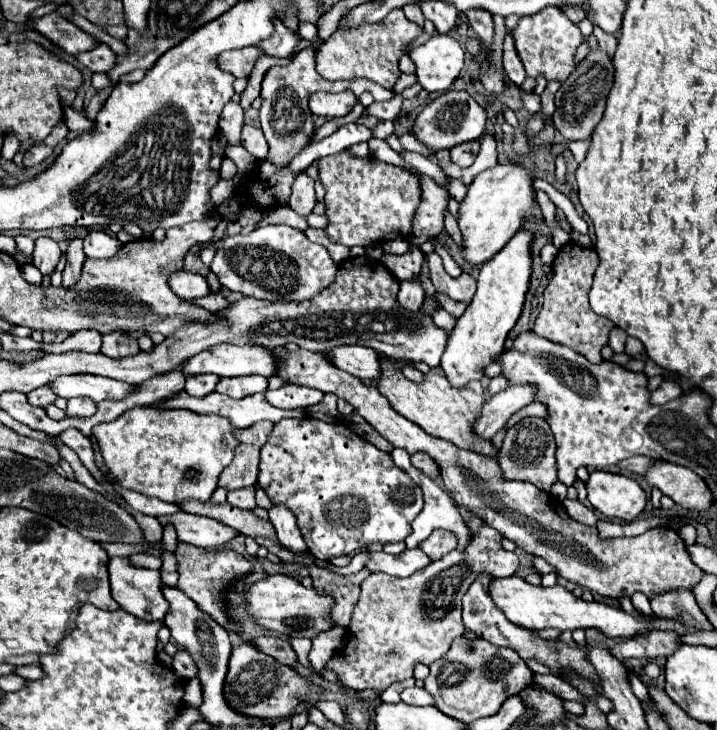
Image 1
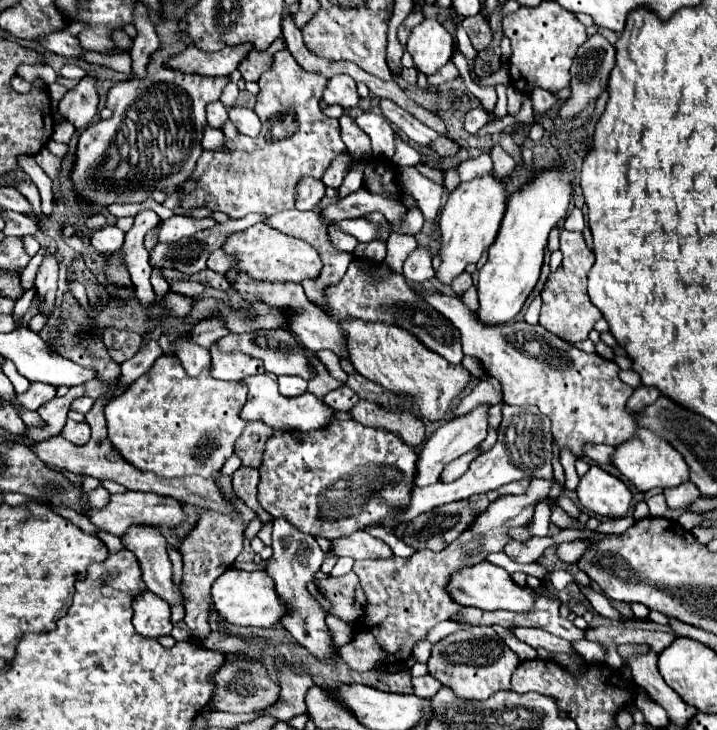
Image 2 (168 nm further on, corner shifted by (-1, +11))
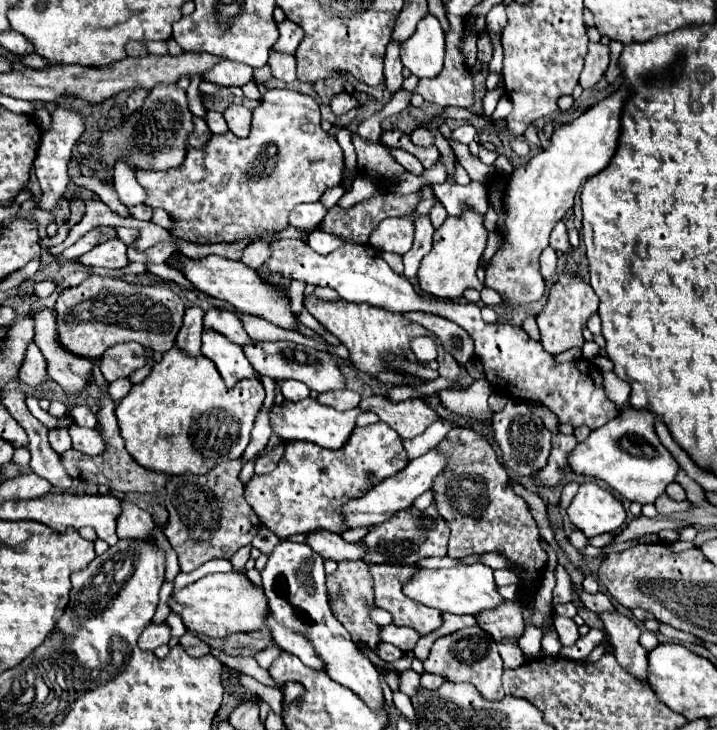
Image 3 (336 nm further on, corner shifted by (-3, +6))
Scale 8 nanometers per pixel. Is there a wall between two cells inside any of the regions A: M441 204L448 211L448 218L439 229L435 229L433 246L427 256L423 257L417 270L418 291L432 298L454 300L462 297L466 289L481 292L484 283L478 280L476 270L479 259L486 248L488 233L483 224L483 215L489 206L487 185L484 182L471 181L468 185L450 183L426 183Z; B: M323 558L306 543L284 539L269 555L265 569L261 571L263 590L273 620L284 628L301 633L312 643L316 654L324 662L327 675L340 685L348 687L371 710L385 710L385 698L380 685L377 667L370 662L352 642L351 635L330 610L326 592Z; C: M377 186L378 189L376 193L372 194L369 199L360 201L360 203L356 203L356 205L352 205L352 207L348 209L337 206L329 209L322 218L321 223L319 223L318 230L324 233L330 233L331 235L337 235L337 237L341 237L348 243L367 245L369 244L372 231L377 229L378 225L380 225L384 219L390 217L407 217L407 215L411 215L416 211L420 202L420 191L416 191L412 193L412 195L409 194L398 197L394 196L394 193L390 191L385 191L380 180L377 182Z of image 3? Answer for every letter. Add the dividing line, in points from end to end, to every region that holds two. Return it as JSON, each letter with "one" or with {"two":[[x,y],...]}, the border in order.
{"A":{"two":[[482,215],[474,209],[467,207],[459,216],[449,216]]},"B":"one","C":"one"}

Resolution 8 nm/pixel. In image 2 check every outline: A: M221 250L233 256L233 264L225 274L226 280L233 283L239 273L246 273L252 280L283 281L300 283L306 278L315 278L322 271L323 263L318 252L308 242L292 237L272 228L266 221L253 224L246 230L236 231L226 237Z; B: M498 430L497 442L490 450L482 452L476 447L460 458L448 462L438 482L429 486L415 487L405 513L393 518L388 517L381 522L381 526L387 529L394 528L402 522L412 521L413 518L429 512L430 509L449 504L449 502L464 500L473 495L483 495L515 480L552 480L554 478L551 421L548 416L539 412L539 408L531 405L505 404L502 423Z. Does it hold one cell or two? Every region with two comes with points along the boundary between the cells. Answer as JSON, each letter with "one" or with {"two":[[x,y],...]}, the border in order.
{"A":"one","B":{"two":[[482,453],[456,479],[447,483],[438,481]]}}

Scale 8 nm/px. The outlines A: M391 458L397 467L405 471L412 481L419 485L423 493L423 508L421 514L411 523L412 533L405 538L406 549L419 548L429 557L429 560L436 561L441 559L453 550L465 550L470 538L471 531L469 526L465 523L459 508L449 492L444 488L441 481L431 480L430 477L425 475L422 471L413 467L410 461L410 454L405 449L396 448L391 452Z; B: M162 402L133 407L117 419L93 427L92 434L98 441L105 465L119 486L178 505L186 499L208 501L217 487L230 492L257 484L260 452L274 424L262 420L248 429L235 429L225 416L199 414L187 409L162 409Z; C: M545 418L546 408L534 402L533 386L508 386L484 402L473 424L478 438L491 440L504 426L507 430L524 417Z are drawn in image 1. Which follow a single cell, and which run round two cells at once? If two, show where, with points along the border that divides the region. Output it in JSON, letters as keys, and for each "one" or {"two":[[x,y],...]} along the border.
{"A":{"two":[[418,547],[433,530],[444,528],[450,530],[456,537],[456,549]]},"B":{"two":[[235,429],[233,433],[238,442],[233,449],[232,461],[218,477],[218,486]]},"C":{"two":[[533,402],[528,402],[519,408],[506,421],[505,425]]}}

